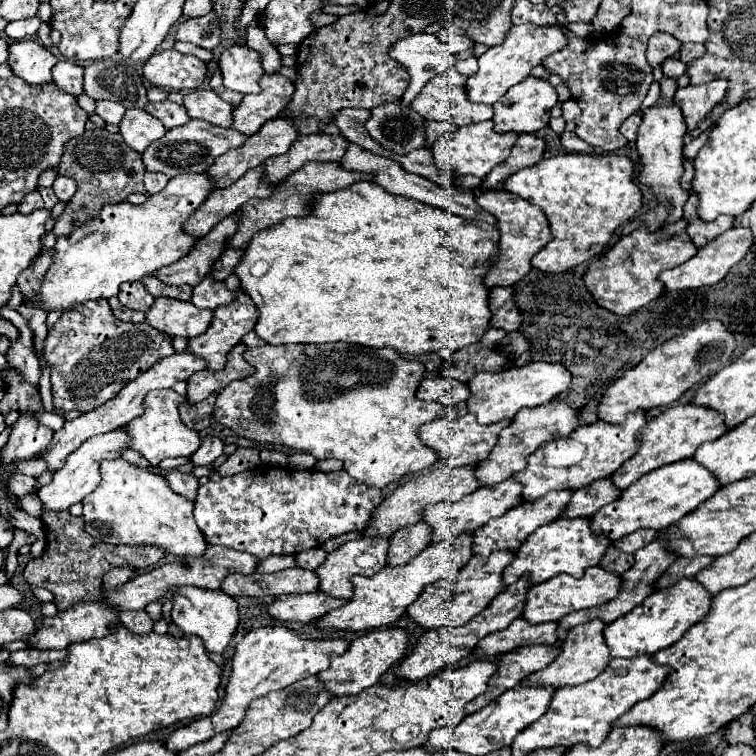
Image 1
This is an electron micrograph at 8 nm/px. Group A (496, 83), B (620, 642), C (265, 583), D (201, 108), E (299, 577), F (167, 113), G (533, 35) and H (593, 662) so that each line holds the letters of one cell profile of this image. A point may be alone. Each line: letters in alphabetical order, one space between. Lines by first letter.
A G
B
C E
D
F
H

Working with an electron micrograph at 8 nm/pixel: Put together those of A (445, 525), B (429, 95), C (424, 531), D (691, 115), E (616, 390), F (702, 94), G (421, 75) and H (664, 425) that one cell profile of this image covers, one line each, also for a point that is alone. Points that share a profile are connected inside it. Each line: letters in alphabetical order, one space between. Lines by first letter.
A
B
C
D F
E
G
H

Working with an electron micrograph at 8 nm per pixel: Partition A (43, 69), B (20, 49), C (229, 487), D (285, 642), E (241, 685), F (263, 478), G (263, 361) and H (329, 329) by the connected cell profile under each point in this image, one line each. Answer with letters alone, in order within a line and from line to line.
A B
C F
D E
G
H

